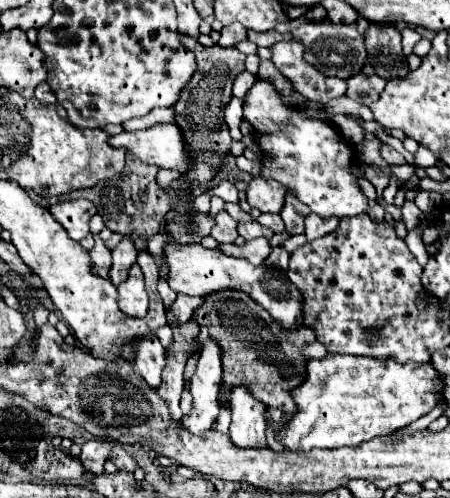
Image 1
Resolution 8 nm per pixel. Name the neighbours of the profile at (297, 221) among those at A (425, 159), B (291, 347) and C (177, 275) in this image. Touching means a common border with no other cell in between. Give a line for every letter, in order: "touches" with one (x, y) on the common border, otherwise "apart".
A: apart
B: apart
C: apart

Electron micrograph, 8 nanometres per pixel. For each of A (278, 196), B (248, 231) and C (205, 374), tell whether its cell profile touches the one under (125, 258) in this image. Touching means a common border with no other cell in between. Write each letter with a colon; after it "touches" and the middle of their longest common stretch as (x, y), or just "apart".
A: apart
B: apart
C: apart

